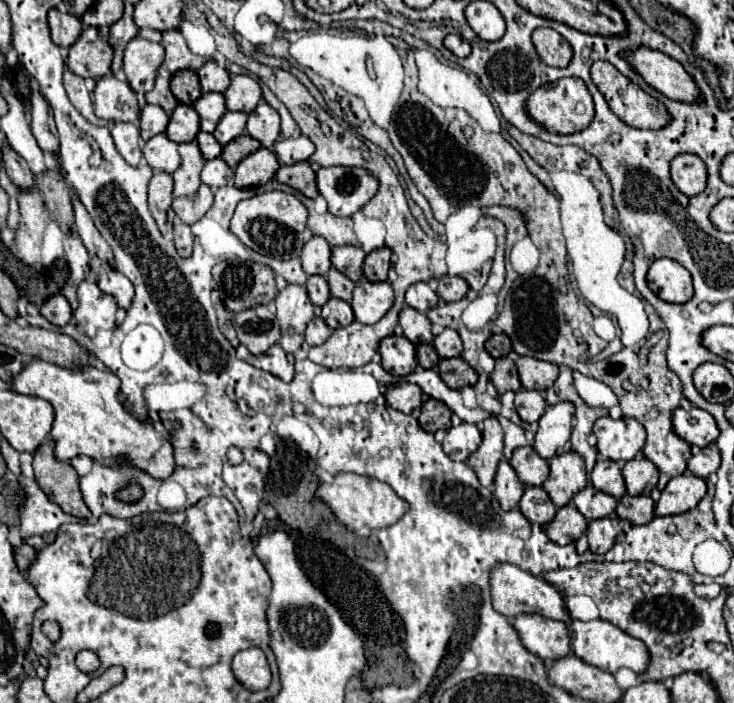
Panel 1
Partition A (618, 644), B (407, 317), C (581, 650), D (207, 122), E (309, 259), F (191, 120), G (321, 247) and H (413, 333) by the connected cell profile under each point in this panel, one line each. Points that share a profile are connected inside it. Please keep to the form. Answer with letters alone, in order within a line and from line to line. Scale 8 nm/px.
A C
B H
D
E G
F

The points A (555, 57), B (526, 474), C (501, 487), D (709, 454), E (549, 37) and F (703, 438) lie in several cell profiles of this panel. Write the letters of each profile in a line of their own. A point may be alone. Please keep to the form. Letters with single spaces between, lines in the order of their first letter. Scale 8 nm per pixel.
A E
B
C
D
F

